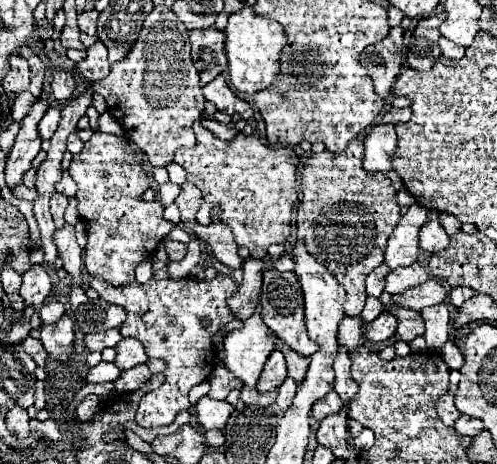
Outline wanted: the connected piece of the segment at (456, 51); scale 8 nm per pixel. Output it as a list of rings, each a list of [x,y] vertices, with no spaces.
[[[440,38],[440,50],[450,60],[460,60],[464,56],[464,52],[466,52],[462,46],[458,46],[458,44],[454,44],[454,42],[446,40],[446,38]]]

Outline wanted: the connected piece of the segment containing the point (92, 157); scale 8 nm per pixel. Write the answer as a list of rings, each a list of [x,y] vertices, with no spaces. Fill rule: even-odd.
[[[94,132],[82,152],[74,154],[68,172],[78,184],[78,214],[88,232],[84,252],[84,266],[88,274],[102,278],[112,286],[122,286],[134,280],[136,266],[144,258],[150,258],[162,238],[174,228],[172,222],[164,220],[164,206],[160,202],[142,200],[142,194],[148,188],[142,154],[132,150],[126,138]]]

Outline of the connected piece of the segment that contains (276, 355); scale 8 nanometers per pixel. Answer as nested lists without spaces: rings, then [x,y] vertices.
[[[274,350],[270,354],[270,358],[268,358],[264,370],[262,370],[262,374],[260,374],[260,380],[258,380],[256,390],[260,394],[270,392],[270,390],[276,390],[276,388],[280,388],[280,384],[284,382],[284,378],[286,378],[286,362],[284,362],[284,356],[282,356],[282,352]]]

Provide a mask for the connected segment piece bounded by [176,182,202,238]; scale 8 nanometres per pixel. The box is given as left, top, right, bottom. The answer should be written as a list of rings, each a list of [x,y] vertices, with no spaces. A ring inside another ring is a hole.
[[[184,182],[182,184],[182,192],[178,194],[176,198],[176,204],[180,208],[180,216],[182,216],[182,222],[194,230],[194,234],[200,238],[200,224],[194,220],[194,214],[196,214],[198,207],[202,204],[202,193],[196,186],[192,186],[190,182]]]

